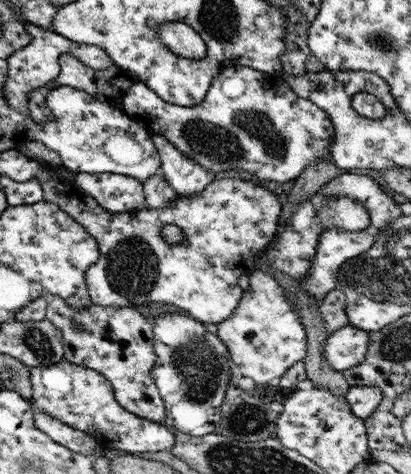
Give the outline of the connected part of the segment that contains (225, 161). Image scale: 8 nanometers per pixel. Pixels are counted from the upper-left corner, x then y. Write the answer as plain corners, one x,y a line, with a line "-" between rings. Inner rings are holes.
229,67
222,70
221,73
217,74
213,78
212,88
209,88
209,93
206,96
204,103
193,106
193,107
181,107
170,104
168,101
163,100
161,97
157,96
151,88
148,88
143,82
137,81
123,94
123,100
121,100
121,108
123,113
129,115
133,120
140,122
145,129
151,134
155,132
160,136
165,136
172,142
172,144
181,151
185,153
187,157
201,163
207,171
213,171
213,173
220,174
220,172
225,172
225,170
241,170
241,175
247,176
251,179
257,179
257,181
269,182
269,180
277,180
277,182
287,182
289,180
296,179
299,174
303,174
305,168
313,164
313,161
317,159
327,159
331,160
331,140
334,134
333,122
325,112
322,112
317,106
309,100
301,99
296,93
293,93
289,86
282,80
281,76
275,73
269,72
259,72
256,69
249,67

